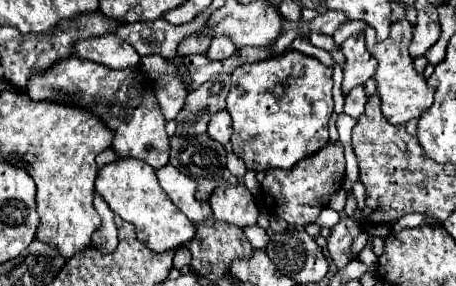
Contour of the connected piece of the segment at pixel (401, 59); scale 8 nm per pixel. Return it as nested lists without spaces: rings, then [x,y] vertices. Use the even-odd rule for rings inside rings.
[[[406,19],[394,23],[390,37],[382,43],[376,41],[376,31],[372,27],[366,29],[366,47],[378,59],[374,79],[378,85],[378,95],[382,99],[382,113],[392,125],[406,125],[410,119],[418,119],[434,103],[434,89],[426,83],[426,77],[414,69],[412,57],[408,53],[410,41],[412,41],[412,23]]]

